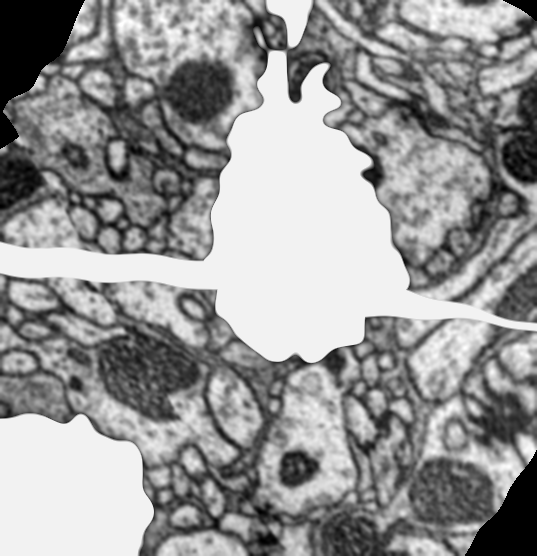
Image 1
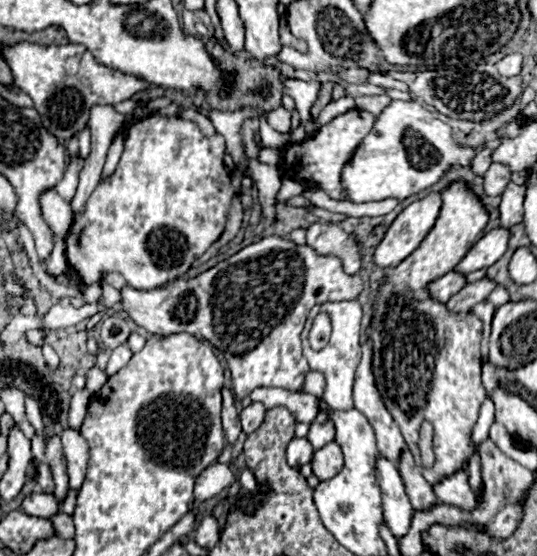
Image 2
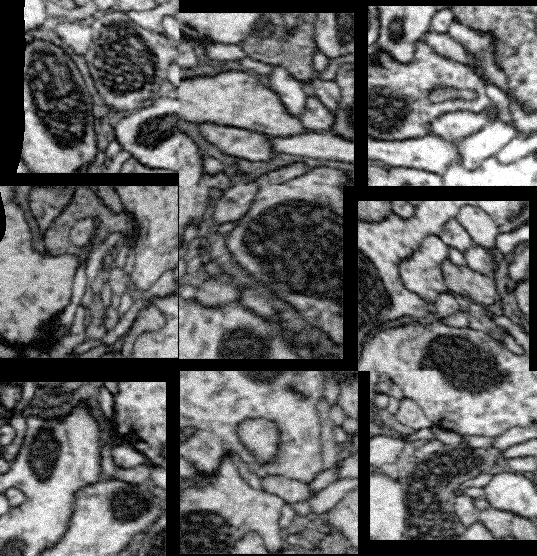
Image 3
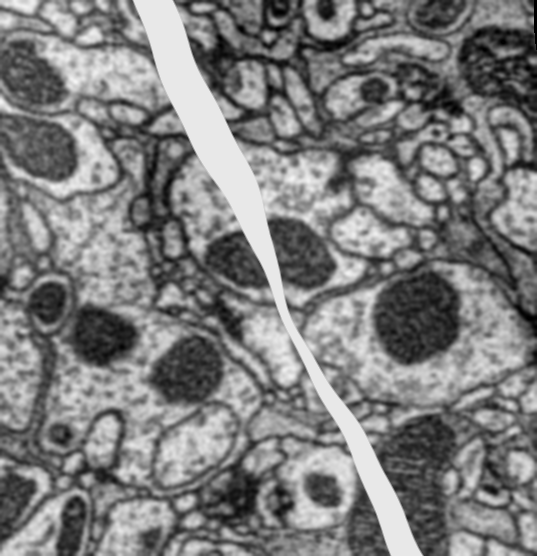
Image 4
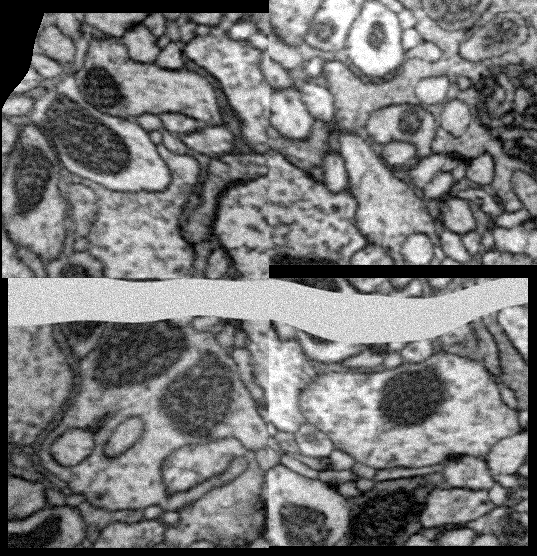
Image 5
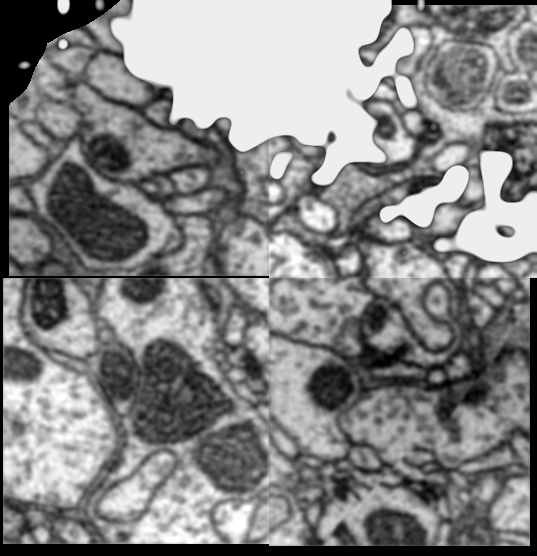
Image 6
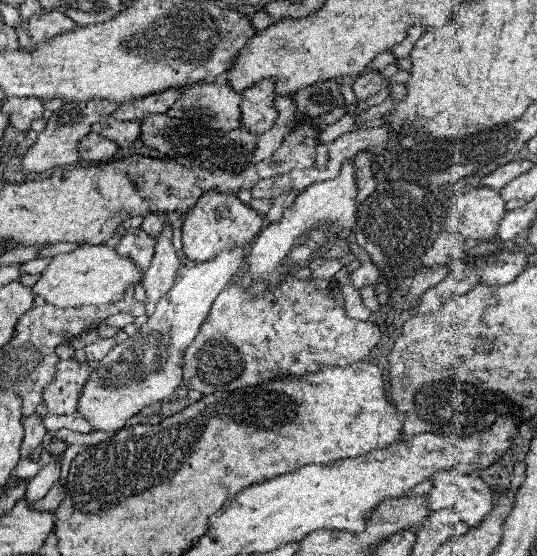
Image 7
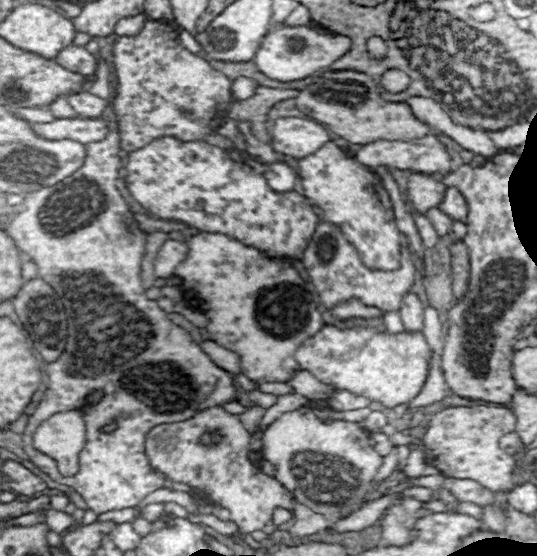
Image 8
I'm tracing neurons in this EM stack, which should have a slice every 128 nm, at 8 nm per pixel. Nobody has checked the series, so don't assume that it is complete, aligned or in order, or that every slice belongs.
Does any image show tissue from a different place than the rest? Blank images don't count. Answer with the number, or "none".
7

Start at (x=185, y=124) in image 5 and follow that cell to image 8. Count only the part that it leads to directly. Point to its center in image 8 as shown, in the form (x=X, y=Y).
(x=86, y=105)

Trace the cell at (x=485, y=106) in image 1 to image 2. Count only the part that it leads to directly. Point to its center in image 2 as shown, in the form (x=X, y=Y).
(x=58, y=214)

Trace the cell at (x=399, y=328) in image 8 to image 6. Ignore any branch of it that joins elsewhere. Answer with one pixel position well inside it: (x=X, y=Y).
(x=437, y=379)

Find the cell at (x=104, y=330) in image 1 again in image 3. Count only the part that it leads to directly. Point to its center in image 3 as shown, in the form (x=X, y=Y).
(x=327, y=146)

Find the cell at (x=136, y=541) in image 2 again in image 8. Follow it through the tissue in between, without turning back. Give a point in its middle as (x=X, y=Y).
(x=392, y=371)

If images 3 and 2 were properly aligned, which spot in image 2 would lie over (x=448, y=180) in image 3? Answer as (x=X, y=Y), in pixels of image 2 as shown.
(x=348, y=415)

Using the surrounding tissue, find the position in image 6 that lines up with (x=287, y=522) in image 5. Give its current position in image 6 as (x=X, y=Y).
(x=376, y=537)

